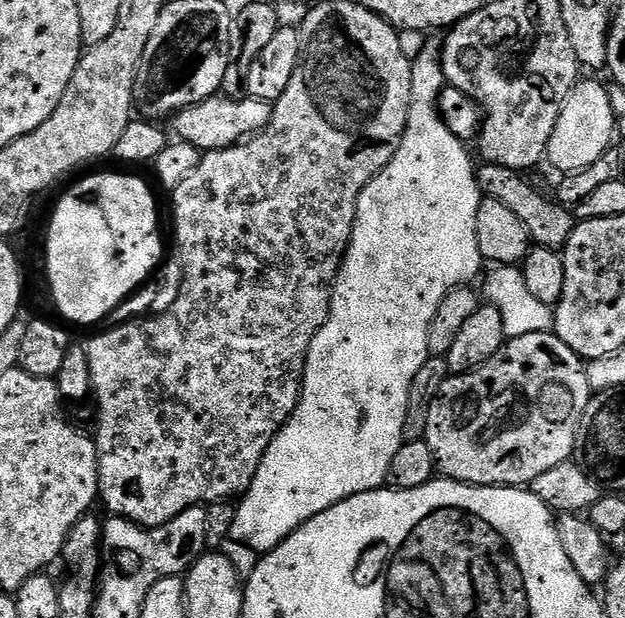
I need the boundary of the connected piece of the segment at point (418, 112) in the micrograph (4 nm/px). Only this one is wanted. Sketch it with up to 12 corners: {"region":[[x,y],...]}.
{"region":[[414,55],[229,538],[279,547],[387,482],[436,309],[482,265],[483,201]]}

